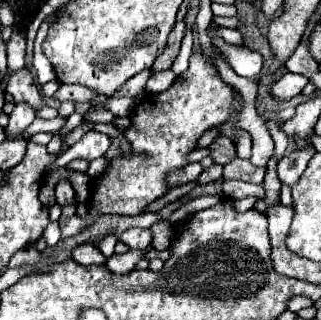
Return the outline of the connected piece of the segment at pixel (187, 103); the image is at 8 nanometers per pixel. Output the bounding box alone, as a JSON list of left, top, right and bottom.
[60,48,234,242]

